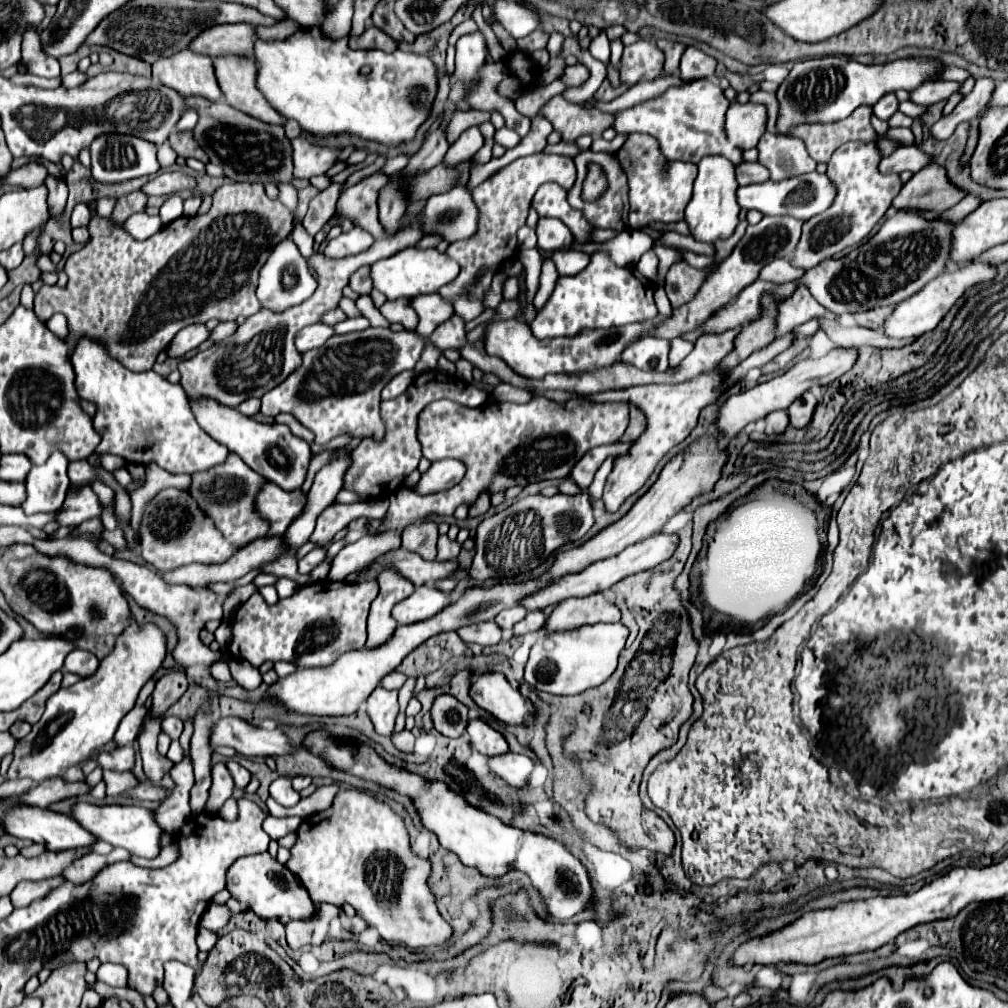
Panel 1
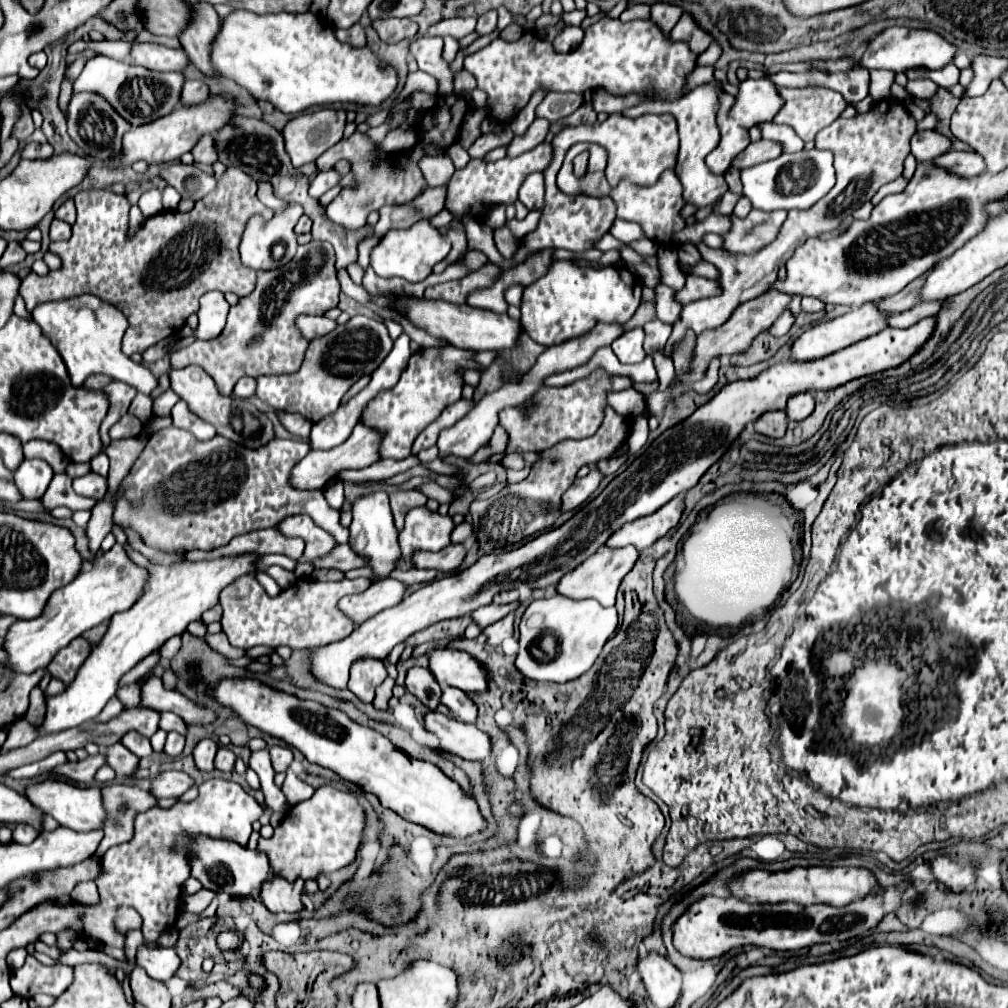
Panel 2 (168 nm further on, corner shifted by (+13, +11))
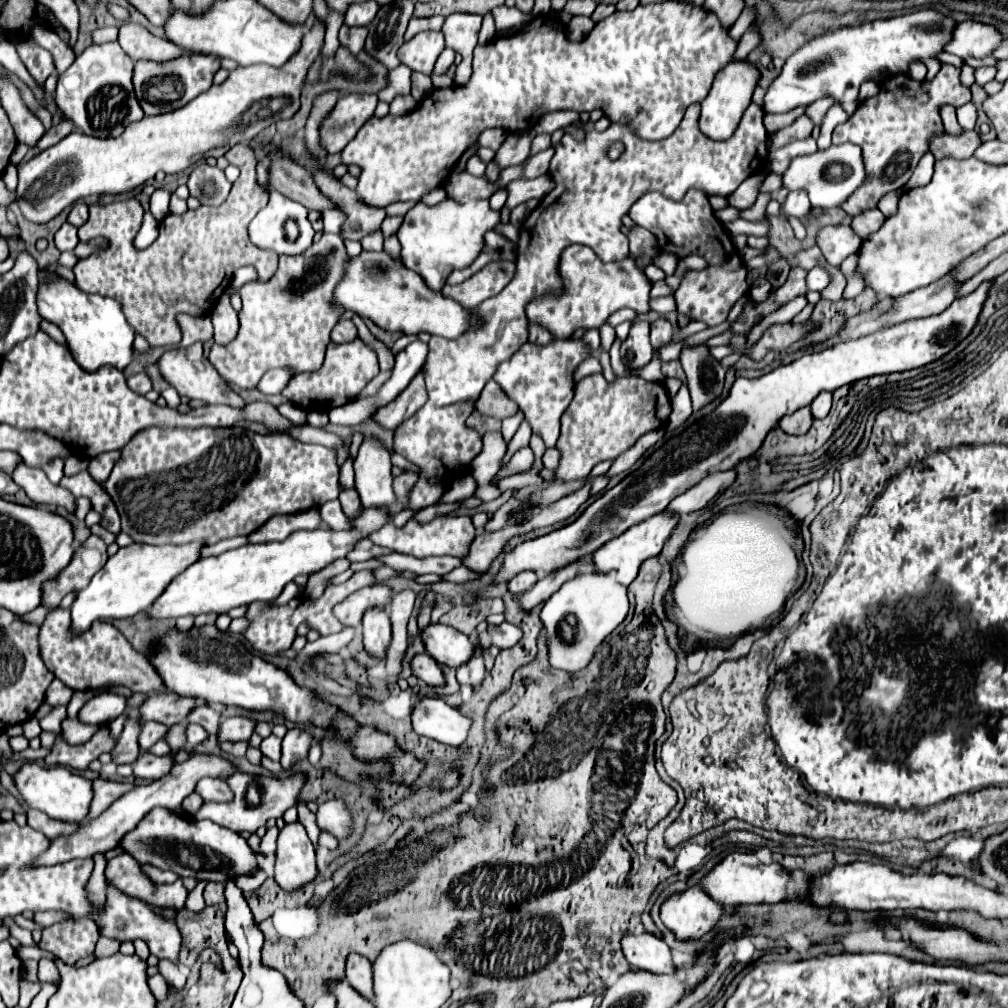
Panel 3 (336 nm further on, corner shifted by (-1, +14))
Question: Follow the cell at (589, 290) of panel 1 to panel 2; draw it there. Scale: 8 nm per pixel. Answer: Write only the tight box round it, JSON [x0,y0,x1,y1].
[522,261,642,347]

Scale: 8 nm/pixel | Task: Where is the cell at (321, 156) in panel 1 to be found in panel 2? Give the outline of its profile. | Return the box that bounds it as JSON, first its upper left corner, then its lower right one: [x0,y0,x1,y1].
[284,109,344,169]

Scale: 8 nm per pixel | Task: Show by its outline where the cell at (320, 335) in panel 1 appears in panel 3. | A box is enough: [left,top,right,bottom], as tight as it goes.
[330,320,356,342]

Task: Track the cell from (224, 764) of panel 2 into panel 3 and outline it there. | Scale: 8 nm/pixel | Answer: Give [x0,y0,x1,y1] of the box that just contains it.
[220,742,248,758]

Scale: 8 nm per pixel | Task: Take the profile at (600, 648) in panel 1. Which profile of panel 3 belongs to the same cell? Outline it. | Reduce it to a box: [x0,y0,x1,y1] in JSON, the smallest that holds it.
[540,572,630,674]

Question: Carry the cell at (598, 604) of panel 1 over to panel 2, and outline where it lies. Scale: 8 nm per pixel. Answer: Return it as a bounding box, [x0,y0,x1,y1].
[558,545,640,607]

